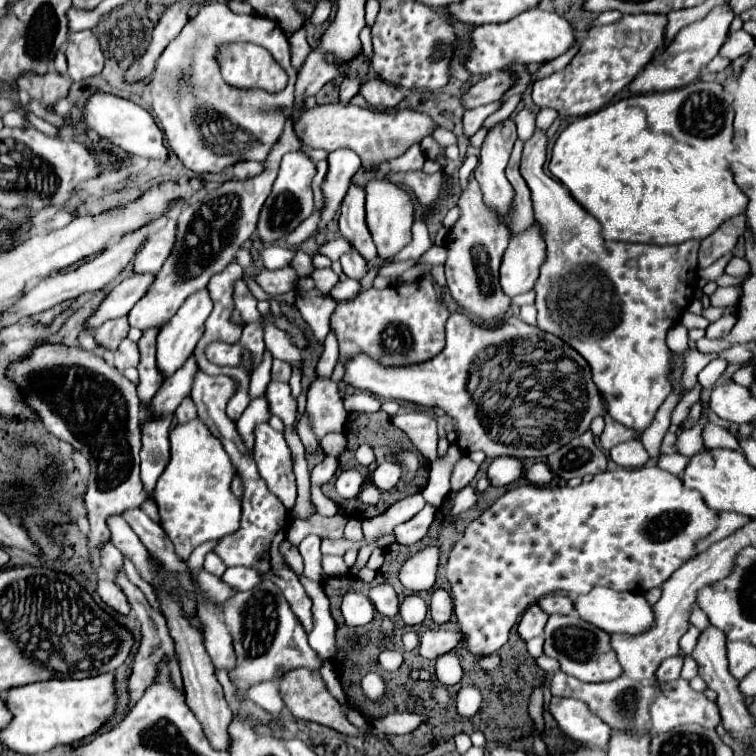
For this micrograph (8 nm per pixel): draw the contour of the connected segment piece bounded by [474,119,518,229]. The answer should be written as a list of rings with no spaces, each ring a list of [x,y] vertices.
[[[506,119],[498,125],[494,125],[486,137],[486,141],[482,143],[482,149],[480,149],[480,163],[478,167],[474,169],[474,179],[480,183],[480,189],[482,189],[482,195],[484,195],[484,203],[490,211],[496,213],[498,221],[504,223],[506,229],[510,229],[510,223],[508,223],[508,215],[512,213],[512,199],[514,199],[514,189],[510,185],[510,181],[506,179],[504,175],[504,169],[506,169],[506,163],[508,163],[508,157],[510,157],[510,151],[512,151],[512,145],[516,141],[516,123]]]

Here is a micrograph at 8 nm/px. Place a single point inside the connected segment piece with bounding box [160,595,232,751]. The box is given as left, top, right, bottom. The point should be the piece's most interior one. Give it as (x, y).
(204, 696)

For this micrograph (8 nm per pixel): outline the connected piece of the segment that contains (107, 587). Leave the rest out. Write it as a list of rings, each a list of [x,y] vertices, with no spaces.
[[[100,579],[100,581],[98,581],[98,595],[100,595],[100,599],[102,599],[108,607],[116,609],[116,613],[128,615],[130,605],[128,605],[128,601],[126,601],[126,595],[118,589],[116,583],[112,583],[112,581],[108,581],[108,579]]]

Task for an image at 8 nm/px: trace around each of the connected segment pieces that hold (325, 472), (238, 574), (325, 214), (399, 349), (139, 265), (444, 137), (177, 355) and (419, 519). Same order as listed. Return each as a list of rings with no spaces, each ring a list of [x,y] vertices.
[[[327,455],[324,460],[316,465],[310,472],[310,483],[311,481],[315,481],[315,485],[321,486],[329,482],[335,475],[337,466],[337,459]]]
[[[230,567],[224,573],[224,579],[228,585],[234,585],[242,591],[252,589],[254,585],[258,585],[258,581],[262,581],[262,575],[258,575],[258,571],[248,569],[248,567]]]
[[[336,149],[336,151],[328,153],[328,165],[330,165],[330,169],[328,169],[328,175],[322,185],[322,191],[326,197],[326,209],[322,211],[322,221],[320,221],[318,229],[326,227],[330,223],[330,219],[334,217],[338,205],[342,203],[342,199],[350,187],[352,175],[358,173],[358,169],[360,169],[360,159],[350,149]]]
[[[428,275],[398,289],[368,289],[354,299],[338,301],[330,315],[330,329],[340,347],[332,379],[342,381],[346,359],[360,353],[368,353],[372,359],[378,359],[378,363],[386,363],[386,367],[406,367],[432,359],[444,347],[446,319],[448,311],[436,299],[434,281]]]
[[[168,219],[168,223],[150,235],[146,243],[140,247],[140,251],[134,257],[134,271],[136,273],[158,273],[162,269],[162,263],[168,259],[172,247],[174,247],[174,235],[176,235],[176,221]]]
[[[438,127],[434,133],[432,133],[432,137],[442,145],[442,147],[450,147],[450,145],[454,145],[456,143],[456,139],[454,139],[454,135],[450,133],[450,131],[446,131],[446,129],[442,129],[442,127]]]
[[[206,289],[190,295],[184,305],[178,309],[178,313],[160,329],[158,333],[158,345],[156,345],[156,363],[158,363],[158,371],[164,379],[168,379],[170,375],[174,375],[174,371],[178,371],[178,367],[182,367],[182,363],[186,363],[186,359],[192,355],[198,339],[204,333],[204,323],[212,313],[212,299],[208,295]]]
[[[428,503],[414,519],[398,525],[394,529],[396,543],[400,543],[400,545],[414,545],[414,543],[418,543],[426,535],[430,523],[434,521],[434,513],[436,513],[436,507]]]

